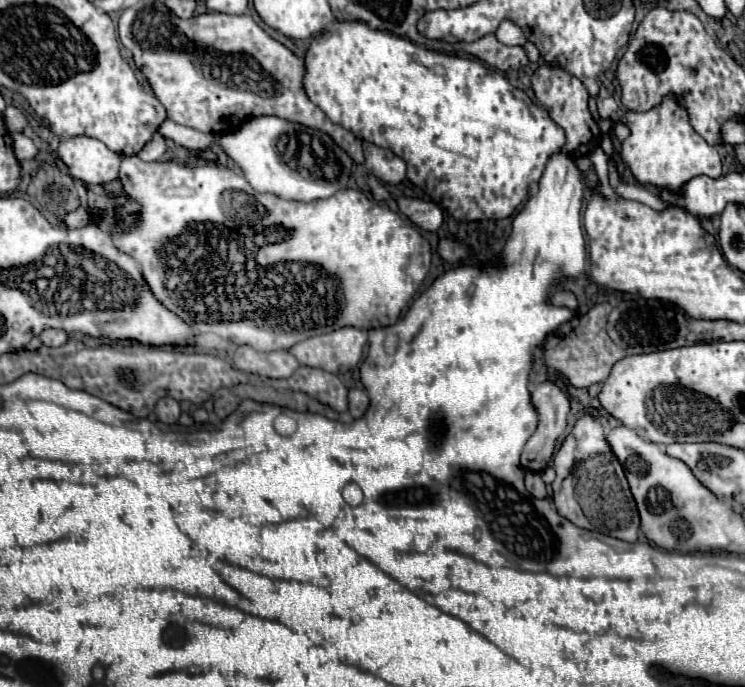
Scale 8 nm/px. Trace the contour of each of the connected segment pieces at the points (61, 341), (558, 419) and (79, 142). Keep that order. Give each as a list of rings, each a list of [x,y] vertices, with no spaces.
[[[45,329],[45,331],[39,335],[39,339],[43,341],[43,345],[61,347],[61,345],[65,345],[65,341],[67,341],[67,333],[57,331],[57,329]]]
[[[553,381],[539,383],[535,387],[535,391],[531,393],[531,401],[533,401],[533,405],[539,413],[539,425],[537,425],[537,431],[525,443],[525,449],[523,449],[523,455],[521,455],[521,465],[523,465],[525,471],[541,473],[549,465],[549,461],[555,453],[555,445],[557,445],[559,435],[563,435],[563,431],[567,429],[567,415],[571,411],[571,403],[569,403],[569,397],[565,395],[565,391]]]
[[[71,137],[61,141],[57,155],[69,167],[71,175],[89,183],[103,185],[117,179],[121,155],[107,149],[91,137]]]

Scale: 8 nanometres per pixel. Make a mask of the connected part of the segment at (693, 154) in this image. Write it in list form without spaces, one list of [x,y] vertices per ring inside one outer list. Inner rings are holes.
[[[665,95],[659,105],[645,113],[627,111],[621,117],[621,121],[631,129],[631,135],[623,141],[621,157],[639,183],[649,183],[655,187],[667,187],[671,191],[677,191],[691,177],[721,175],[721,157],[717,147],[711,147],[693,129],[693,125],[689,123],[687,109],[677,101],[675,95]]]

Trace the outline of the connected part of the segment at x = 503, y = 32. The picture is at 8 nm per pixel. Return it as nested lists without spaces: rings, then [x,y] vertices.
[[[505,19],[499,27],[497,27],[497,31],[495,31],[495,37],[499,39],[499,41],[503,41],[503,45],[525,45],[525,35],[523,35],[523,31],[513,23],[513,21],[509,21],[509,19]]]

